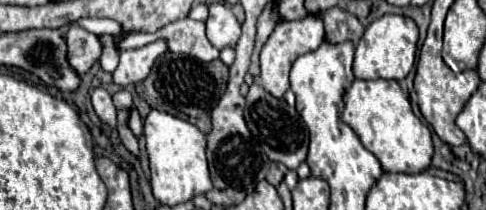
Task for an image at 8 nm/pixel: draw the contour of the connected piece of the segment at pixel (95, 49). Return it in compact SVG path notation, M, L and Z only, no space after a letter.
M71 25L67 31L67 61L71 69L79 75L87 73L91 65L101 57L99 37L85 31L83 27Z

